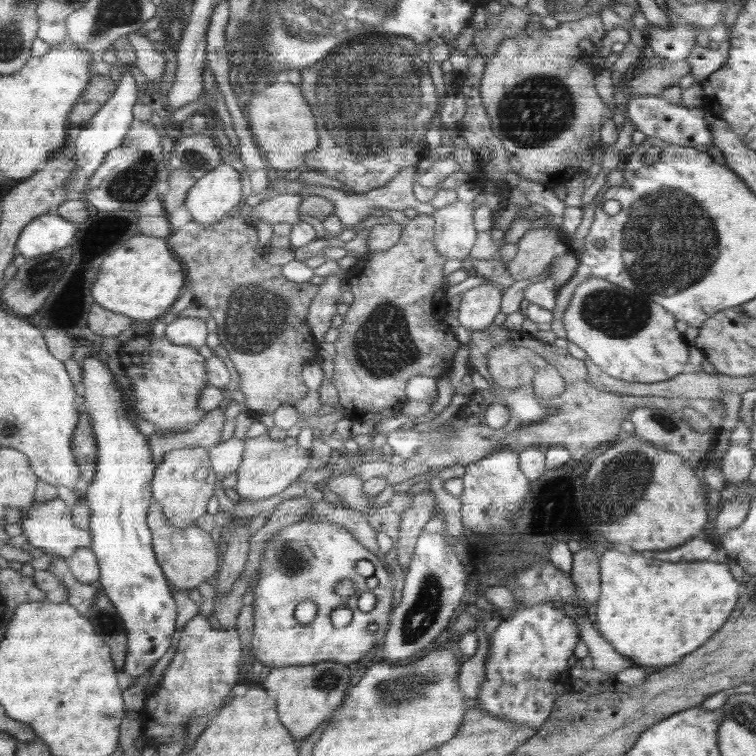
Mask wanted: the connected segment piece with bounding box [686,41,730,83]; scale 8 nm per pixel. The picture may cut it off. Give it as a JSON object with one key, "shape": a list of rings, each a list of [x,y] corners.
{"shape":[[[728,41],[718,44],[716,50],[701,45],[694,45],[692,53],[686,57],[686,62],[691,68],[690,74],[694,76],[696,82],[704,83],[706,78],[717,72],[729,55],[730,44]]]}

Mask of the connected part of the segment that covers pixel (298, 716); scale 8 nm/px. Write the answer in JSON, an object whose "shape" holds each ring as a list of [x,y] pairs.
{"shape":[[[334,661],[321,663],[271,668],[263,682],[264,688],[275,693],[278,699],[278,712],[282,712],[282,724],[294,732],[300,740],[330,719],[334,710],[344,702],[352,678],[347,665]]]}

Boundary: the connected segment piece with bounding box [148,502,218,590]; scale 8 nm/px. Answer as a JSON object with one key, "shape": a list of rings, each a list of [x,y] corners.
{"shape":[[[156,502],[150,508],[148,517],[149,528],[153,530],[154,552],[157,561],[165,570],[165,576],[177,590],[190,590],[198,584],[207,582],[218,570],[218,550],[210,533],[201,530],[197,524],[186,529],[178,529],[165,516],[165,510]]]}

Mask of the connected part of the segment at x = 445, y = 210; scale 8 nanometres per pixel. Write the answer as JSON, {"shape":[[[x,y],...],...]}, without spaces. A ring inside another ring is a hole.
{"shape":[[[467,181],[456,189],[458,201],[435,210],[434,248],[447,260],[464,260],[474,246],[477,231],[474,229],[472,201],[480,192],[475,183]]]}

